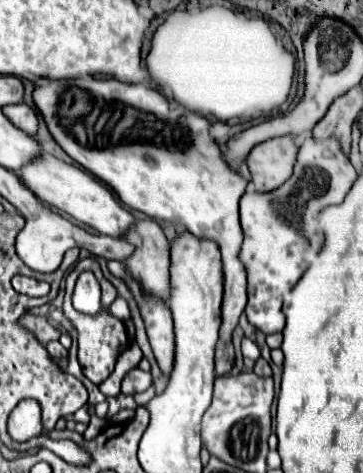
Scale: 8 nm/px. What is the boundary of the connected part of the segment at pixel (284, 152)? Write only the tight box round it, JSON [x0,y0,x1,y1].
[247,136,297,192]

